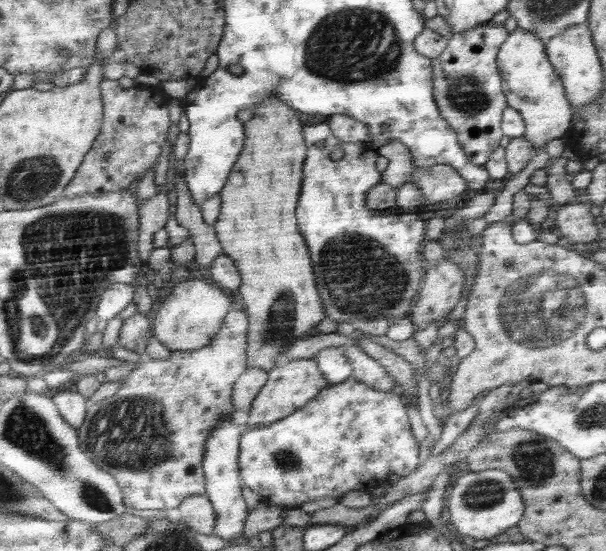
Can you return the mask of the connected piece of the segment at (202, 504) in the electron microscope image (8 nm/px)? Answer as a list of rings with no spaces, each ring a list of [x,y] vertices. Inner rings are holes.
[[[208,493],[188,497],[178,508],[182,520],[195,531],[205,535],[215,533],[218,513]]]

